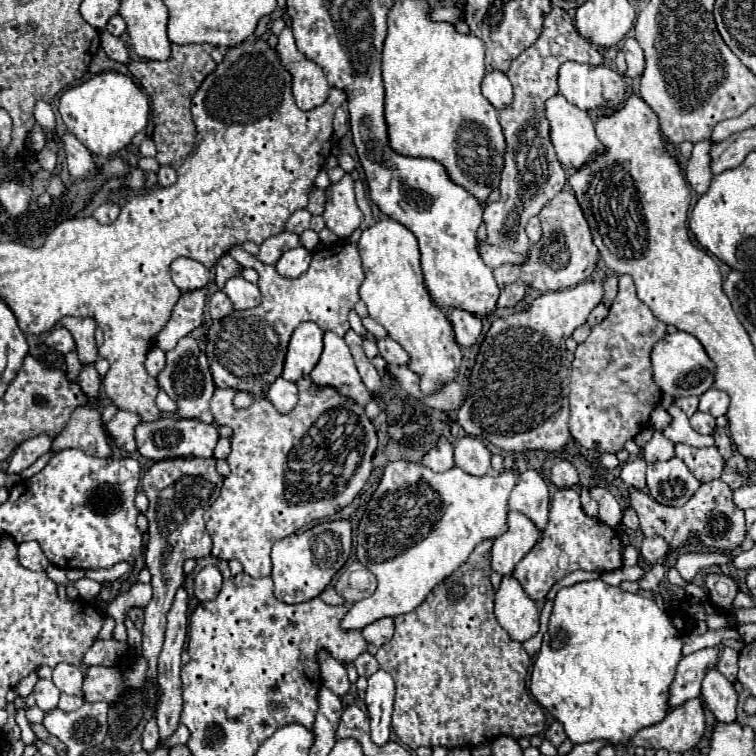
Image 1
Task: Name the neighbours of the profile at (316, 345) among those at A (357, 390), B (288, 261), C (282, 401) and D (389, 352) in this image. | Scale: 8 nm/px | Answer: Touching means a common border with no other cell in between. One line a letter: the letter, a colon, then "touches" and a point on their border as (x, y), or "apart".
A: touches (320, 354)
B: apart
C: touches (288, 379)
D: apart

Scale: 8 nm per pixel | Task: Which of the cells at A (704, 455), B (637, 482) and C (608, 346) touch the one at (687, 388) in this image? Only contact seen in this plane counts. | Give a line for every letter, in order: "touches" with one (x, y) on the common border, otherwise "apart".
A: apart
B: apart
C: touches (652, 366)

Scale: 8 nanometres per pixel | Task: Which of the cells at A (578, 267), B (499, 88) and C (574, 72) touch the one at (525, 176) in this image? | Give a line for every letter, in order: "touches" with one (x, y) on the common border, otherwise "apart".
A: touches (516, 265)
B: touches (513, 92)
C: touches (576, 61)

